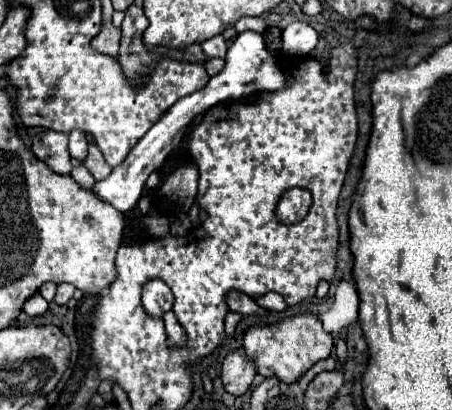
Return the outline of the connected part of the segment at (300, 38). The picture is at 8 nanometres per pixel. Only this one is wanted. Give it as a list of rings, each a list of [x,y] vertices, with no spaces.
[[[291,22],[285,30],[285,44],[283,44],[283,52],[291,54],[291,56],[307,56],[319,42],[317,32],[305,24],[305,22]]]

